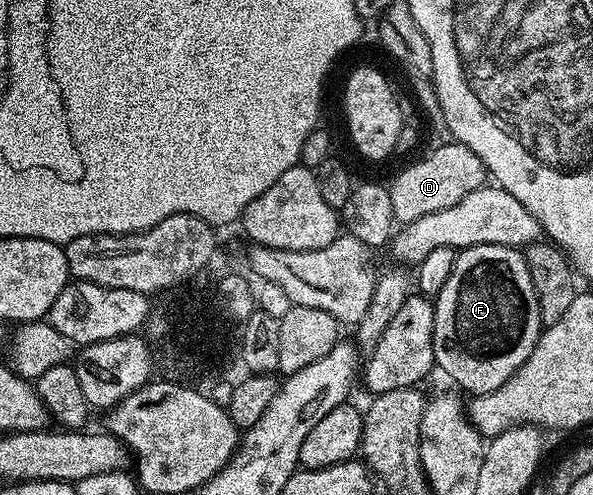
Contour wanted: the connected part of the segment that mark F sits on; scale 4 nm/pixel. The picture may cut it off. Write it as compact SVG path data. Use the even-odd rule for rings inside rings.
M478 244L472 248L462 249L453 262L453 272L449 274L449 278L445 281L445 286L441 286L439 295L434 297L433 303L435 306L433 354L435 355L438 371L443 371L456 384L456 386L454 385L456 389L464 388L467 394L471 396L489 394L489 390L497 390L497 386L501 386L501 382L508 380L521 366L521 362L525 362L525 358L529 358L533 346L539 341L540 331L544 327L544 322L539 314L538 295L534 292L533 280L530 277L529 266L526 264L524 253L520 249L506 248L500 244Z

